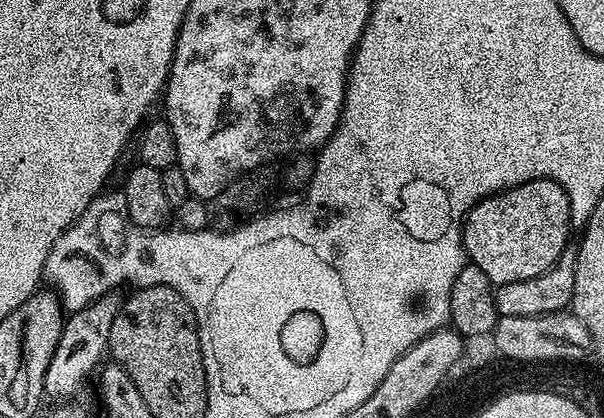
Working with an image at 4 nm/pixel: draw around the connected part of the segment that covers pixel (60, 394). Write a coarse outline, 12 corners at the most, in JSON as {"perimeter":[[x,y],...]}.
{"perimeter":[[118,290],[63,320],[43,394],[71,401],[104,362]]}

